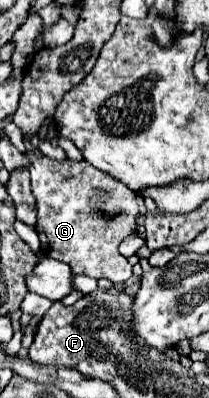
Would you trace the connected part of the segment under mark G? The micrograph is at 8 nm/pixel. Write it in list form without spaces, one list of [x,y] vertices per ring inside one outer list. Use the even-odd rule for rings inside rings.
[[[39,157],[29,165],[29,173],[31,173],[31,193],[37,201],[37,225],[35,225],[35,229],[37,229],[37,235],[41,241],[41,253],[45,257],[67,263],[73,269],[73,273],[77,273],[77,275],[87,275],[93,279],[107,277],[113,283],[125,283],[131,277],[131,263],[125,257],[121,257],[121,253],[117,251],[117,245],[131,231],[137,229],[135,219],[139,215],[139,205],[137,205],[137,197],[133,195],[133,191],[129,191],[123,183],[111,179],[103,171],[95,169],[87,161],[59,163],[59,161],[53,161],[49,157]],[[91,181],[109,181],[109,193],[111,193],[109,203],[103,203],[93,195]]]

